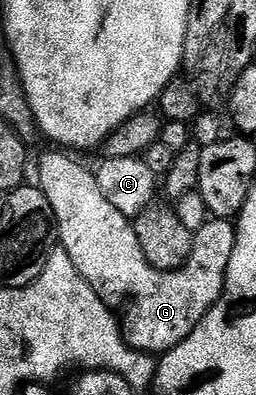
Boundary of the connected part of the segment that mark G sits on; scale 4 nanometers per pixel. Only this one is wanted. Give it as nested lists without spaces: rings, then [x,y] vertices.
[[[63,151],[55,152],[59,153],[40,155],[37,188],[45,195],[45,199],[49,199],[49,207],[53,207],[57,237],[62,248],[69,251],[73,267],[77,267],[85,283],[89,283],[89,287],[97,291],[97,295],[107,306],[118,309],[121,305],[127,305],[124,313],[121,313],[121,324],[123,337],[131,349],[152,355],[168,353],[196,329],[222,295],[229,259],[232,258],[233,247],[236,245],[235,225],[226,218],[210,218],[199,231],[194,232],[191,254],[181,268],[171,269],[169,272],[153,268],[145,259],[134,222],[118,211],[101,193],[95,173],[87,170],[81,162],[74,161],[71,158],[74,156]]]

